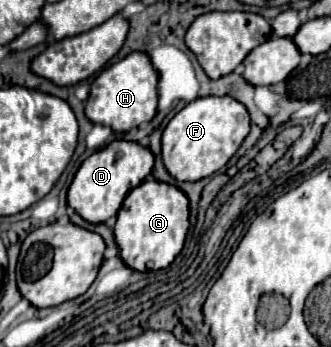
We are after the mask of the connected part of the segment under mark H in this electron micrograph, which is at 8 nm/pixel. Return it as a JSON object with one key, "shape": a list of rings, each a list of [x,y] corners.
{"shape":[[[133,51],[119,63],[105,67],[91,83],[89,99],[85,101],[85,115],[99,125],[109,125],[115,133],[127,133],[141,123],[151,121],[157,115],[157,83],[159,73],[151,65],[151,59],[143,51]]]}

